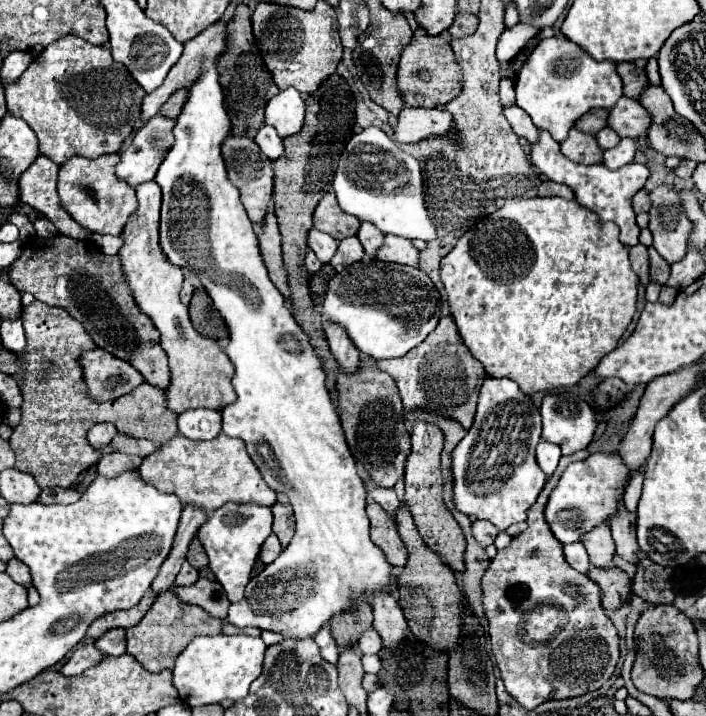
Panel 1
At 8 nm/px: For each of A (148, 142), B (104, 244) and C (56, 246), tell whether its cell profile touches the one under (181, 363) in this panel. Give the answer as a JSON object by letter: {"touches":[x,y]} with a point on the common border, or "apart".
{"A":{"touches":[144,182]},"B":{"touches":[121,244]},"C":{"touches":[148,316]}}

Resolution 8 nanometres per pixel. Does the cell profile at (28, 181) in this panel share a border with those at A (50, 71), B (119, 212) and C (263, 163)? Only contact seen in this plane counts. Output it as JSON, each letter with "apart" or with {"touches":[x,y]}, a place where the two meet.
{"A":{"touches":[50,159]},"B":{"touches":[64,208]},"C":"apart"}

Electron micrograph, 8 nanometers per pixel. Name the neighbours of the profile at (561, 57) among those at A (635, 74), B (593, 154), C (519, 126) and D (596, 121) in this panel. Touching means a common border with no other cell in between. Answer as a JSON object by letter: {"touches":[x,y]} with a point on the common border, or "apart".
{"A":{"touches":[621,79]},"B":{"touches":[567,136]},"C":{"touches":[528,116]},"D":{"touches":[588,111]}}

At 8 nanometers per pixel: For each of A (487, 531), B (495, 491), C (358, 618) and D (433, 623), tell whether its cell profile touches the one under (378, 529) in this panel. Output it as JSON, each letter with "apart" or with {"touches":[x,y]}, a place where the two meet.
{"A":"apart","B":"apart","C":"apart","D":{"touches":[402,541]}}

